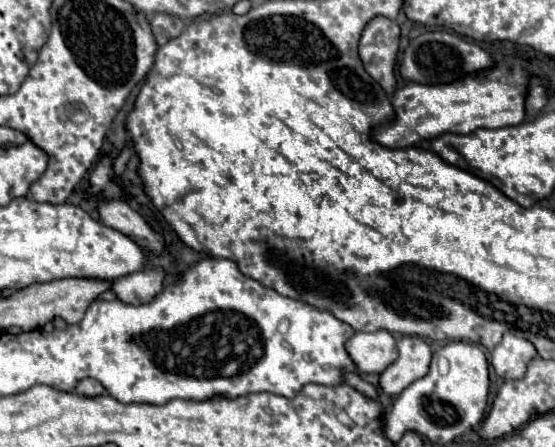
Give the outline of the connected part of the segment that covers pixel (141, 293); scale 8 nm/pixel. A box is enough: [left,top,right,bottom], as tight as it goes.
[112,269,164,305]

